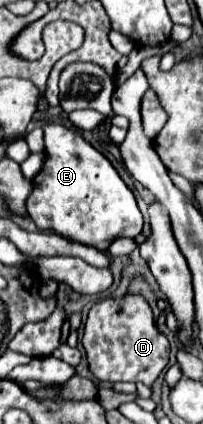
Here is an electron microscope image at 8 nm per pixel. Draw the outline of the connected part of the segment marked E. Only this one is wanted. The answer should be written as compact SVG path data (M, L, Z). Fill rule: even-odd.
M55 123L43 131L45 161L27 199L29 217L39 231L51 231L73 243L87 243L97 249L109 249L119 237L137 237L143 229L143 215L133 191L123 183L115 167L77 131Z

